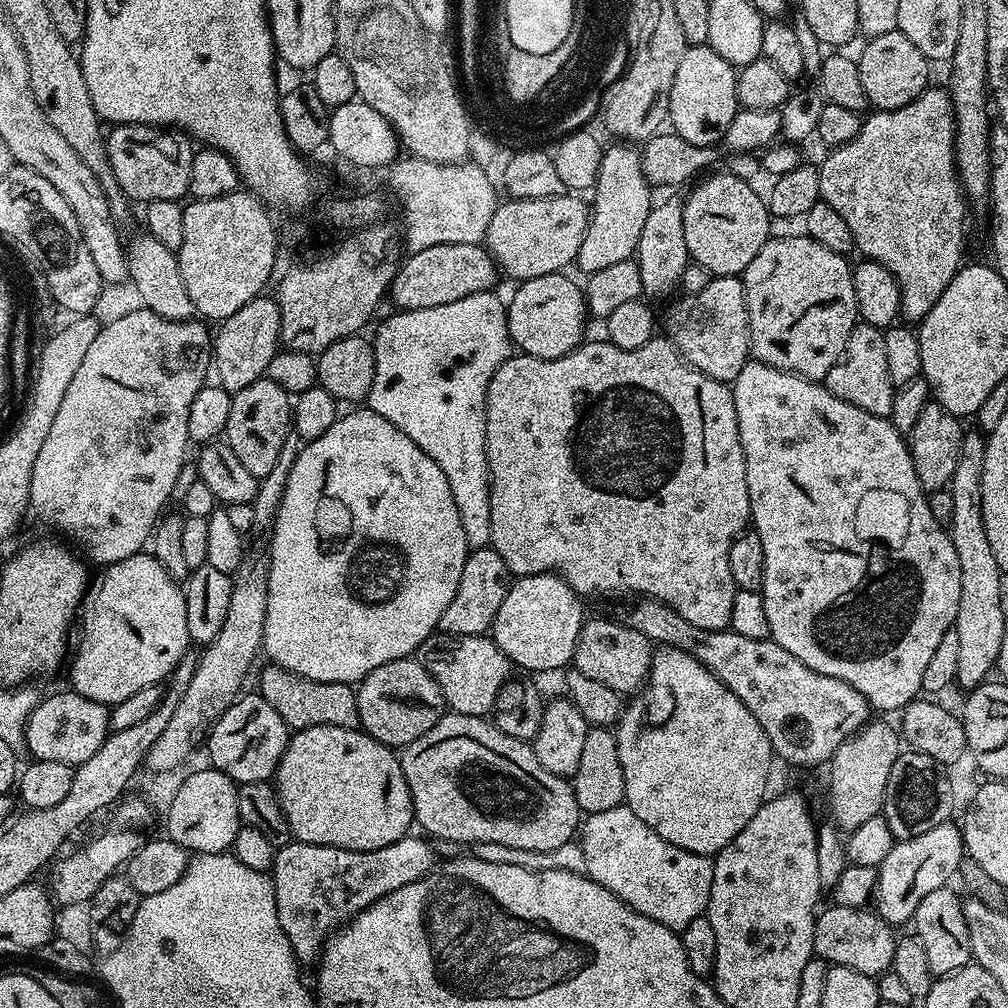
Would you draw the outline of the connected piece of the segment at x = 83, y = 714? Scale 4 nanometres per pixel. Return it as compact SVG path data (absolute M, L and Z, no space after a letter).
M65 690L53 696L45 695L25 724L26 752L32 760L46 762L66 762L78 765L86 762L86 758L94 758L104 745L104 739L110 731L109 705L99 704L90 698L82 698L82 694Z

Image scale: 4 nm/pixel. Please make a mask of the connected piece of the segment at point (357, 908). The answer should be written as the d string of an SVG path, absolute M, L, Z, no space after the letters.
M409 834L378 850L346 850L299 842L279 849L270 869L270 879L278 906L278 922L282 922L286 938L290 938L296 959L315 961L337 928L378 902L378 898L432 871L437 863L436 856L427 844L429 841L424 840Z

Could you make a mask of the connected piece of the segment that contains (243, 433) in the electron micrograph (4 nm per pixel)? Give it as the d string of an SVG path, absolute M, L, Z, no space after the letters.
M270 379L255 380L246 386L246 390L238 390L232 393L230 402L230 418L224 427L224 436L234 450L234 454L254 474L261 478L269 474L274 468L278 454L282 451L292 426L292 404L290 394L282 390Z

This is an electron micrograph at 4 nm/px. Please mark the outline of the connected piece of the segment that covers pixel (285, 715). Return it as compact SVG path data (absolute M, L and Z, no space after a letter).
M274 662L265 665L260 672L258 695L266 698L266 702L270 702L274 710L278 710L278 718L282 718L282 722L286 722L289 729L299 730L310 726L356 728L359 725L358 702L353 685L311 680L280 668Z

